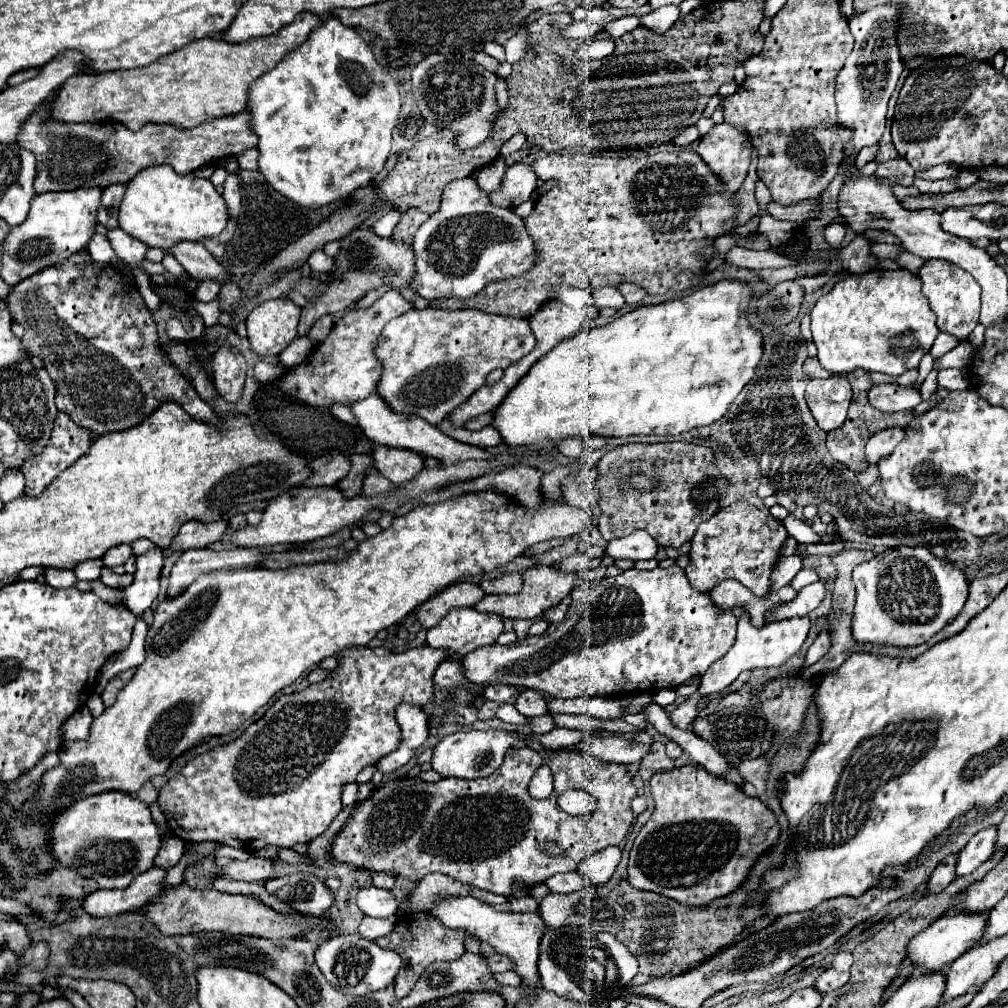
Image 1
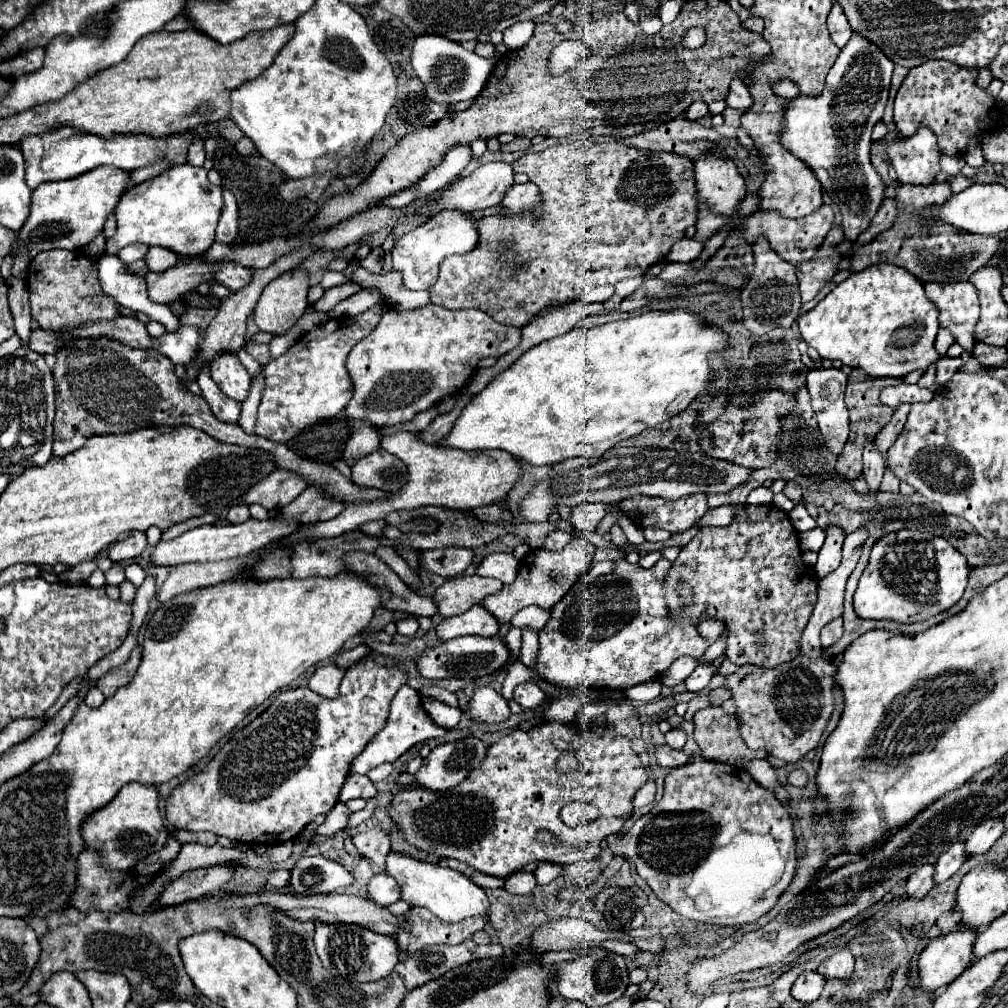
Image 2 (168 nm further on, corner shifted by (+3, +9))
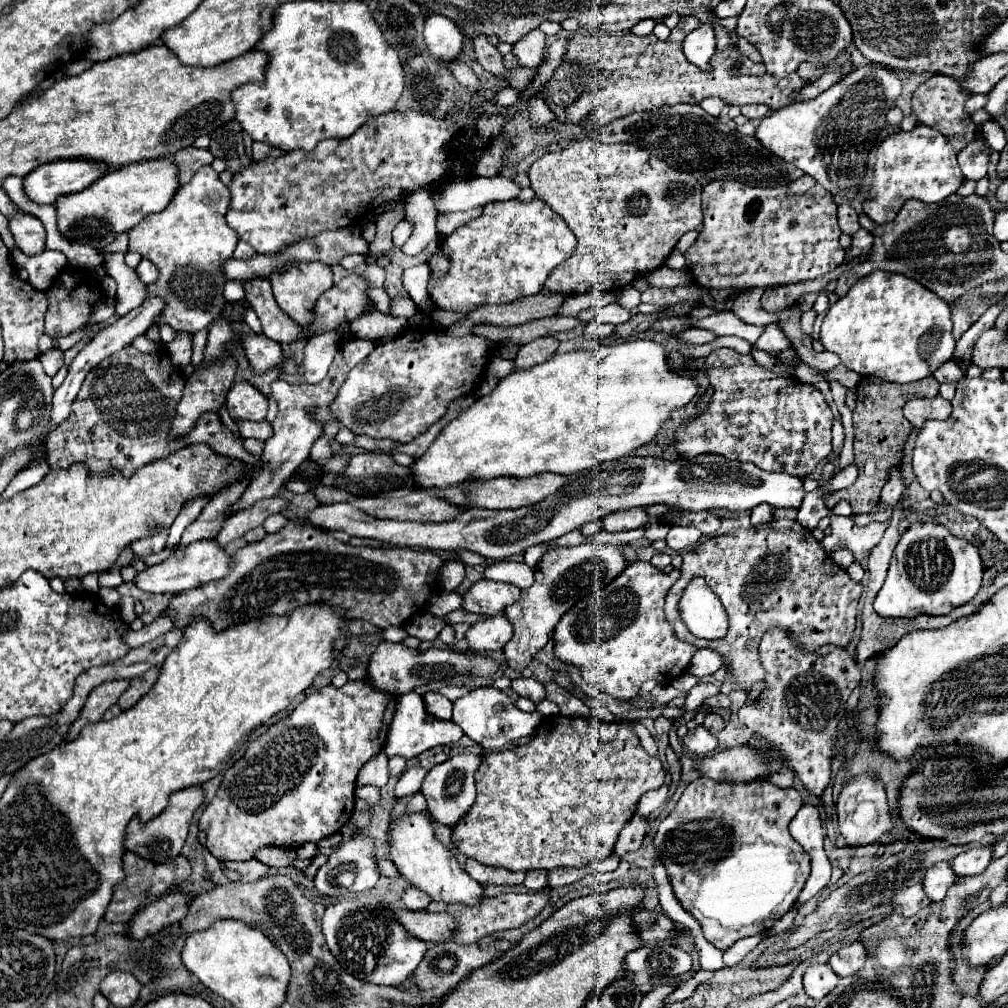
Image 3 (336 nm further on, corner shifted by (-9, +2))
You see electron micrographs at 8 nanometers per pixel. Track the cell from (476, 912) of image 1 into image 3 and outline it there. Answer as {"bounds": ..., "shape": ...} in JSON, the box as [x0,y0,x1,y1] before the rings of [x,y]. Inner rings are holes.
{"bounds":[390,814,484,906],"shape":[[[410,814],[400,818],[392,830],[392,844],[390,844],[390,860],[396,864],[398,872],[418,890],[426,892],[434,902],[446,904],[466,904],[466,906],[480,906],[484,900],[484,888],[476,880],[468,878],[462,870],[454,854],[436,840],[428,814]]]}

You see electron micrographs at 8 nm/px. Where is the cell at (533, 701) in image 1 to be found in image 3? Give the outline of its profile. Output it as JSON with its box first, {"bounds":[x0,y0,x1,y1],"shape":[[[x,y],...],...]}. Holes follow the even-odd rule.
{"bounds":[512,678,546,704],"shape":[[[518,678],[512,682],[512,690],[518,694],[518,696],[524,696],[524,698],[530,698],[534,704],[542,702],[546,698],[546,690],[544,686],[538,682],[538,680],[530,680],[530,678]]]}

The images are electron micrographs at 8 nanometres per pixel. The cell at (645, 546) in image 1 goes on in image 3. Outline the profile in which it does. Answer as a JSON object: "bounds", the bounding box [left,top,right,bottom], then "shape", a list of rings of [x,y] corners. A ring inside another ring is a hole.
{"bounds":[666,526,702,550],"shape":[[[672,526],[668,536],[666,536],[666,544],[672,550],[686,550],[690,546],[694,546],[698,540],[702,538],[700,530],[696,528],[680,528],[680,526]]]}

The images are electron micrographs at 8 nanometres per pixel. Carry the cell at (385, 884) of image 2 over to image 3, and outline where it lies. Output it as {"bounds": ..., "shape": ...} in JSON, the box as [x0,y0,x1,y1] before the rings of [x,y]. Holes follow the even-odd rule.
{"bounds":[400,886,430,910],"shape":[[[410,886],[410,888],[404,890],[404,894],[400,898],[400,904],[408,910],[424,910],[430,904],[430,900],[422,890],[416,890],[416,888]]]}

